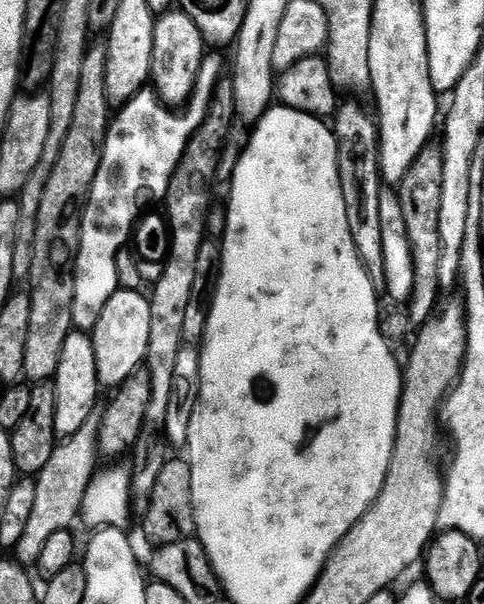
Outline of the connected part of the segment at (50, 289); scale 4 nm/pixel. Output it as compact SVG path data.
M89 46L82 66L82 85L78 89L78 109L74 109L74 121L70 121L70 133L66 133L66 141L62 141L62 153L58 153L58 165L54 165L54 173L50 173L50 181L46 181L46 189L42 193L42 209L38 209L38 229L34 237L34 257L32 258L32 274L30 284L30 321L28 337L25 341L24 374L32 381L48 381L55 376L58 361L62 357L62 345L66 345L66 337L72 330L72 306L74 305L74 285L76 284L76 258L80 248L80 234L84 220L84 207L94 185L94 177L98 177L100 155L104 152L104 142L108 136L110 122L110 104L108 102L106 61L107 46Z

